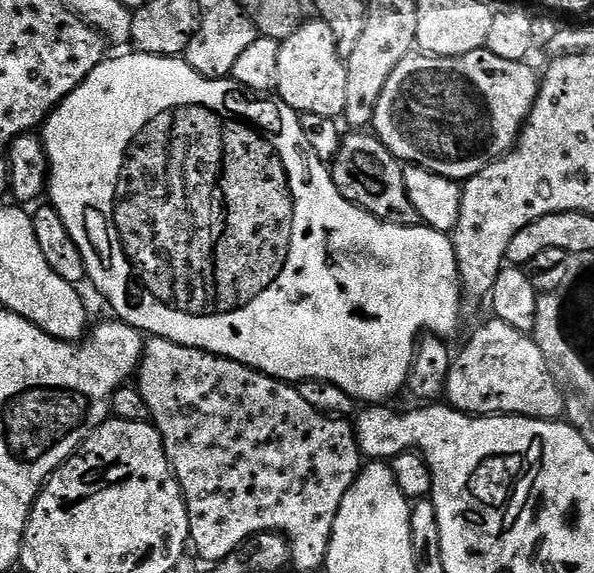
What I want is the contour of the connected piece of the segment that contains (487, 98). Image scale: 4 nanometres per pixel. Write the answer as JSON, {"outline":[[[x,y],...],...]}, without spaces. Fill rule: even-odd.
{"outline":[[[485,48],[476,52],[468,52],[462,58],[435,58],[432,54],[415,52],[410,57],[400,60],[400,64],[396,64],[396,72],[392,72],[392,76],[388,76],[388,84],[384,84],[384,92],[380,92],[380,104],[376,104],[372,130],[376,137],[394,153],[394,157],[403,164],[422,166],[425,170],[431,170],[440,176],[455,180],[474,178],[491,162],[492,153],[490,154],[490,149],[493,146],[495,150],[493,153],[498,156],[507,154],[513,148],[518,140],[518,133],[522,131],[522,125],[530,115],[530,109],[534,107],[539,85],[539,75],[534,75],[534,70],[530,64],[500,60],[500,56],[496,56],[491,50]]]}

